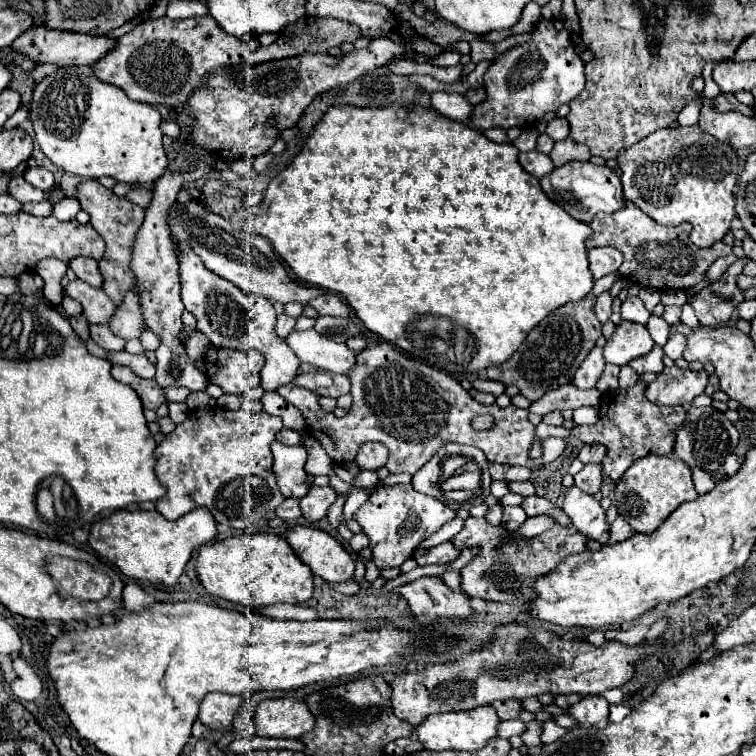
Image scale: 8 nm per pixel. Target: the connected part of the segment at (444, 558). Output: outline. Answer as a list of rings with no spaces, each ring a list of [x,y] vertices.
[[[442,542],[430,550],[418,550],[414,554],[414,560],[418,562],[418,566],[424,564],[448,564],[452,560],[456,560],[460,554],[460,550],[452,544],[452,542]]]

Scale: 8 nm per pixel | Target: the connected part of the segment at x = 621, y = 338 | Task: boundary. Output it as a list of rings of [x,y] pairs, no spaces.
[[[620,322],[604,346],[604,358],[608,364],[626,366],[634,358],[648,354],[652,346],[654,342],[644,326],[638,326],[636,322]]]

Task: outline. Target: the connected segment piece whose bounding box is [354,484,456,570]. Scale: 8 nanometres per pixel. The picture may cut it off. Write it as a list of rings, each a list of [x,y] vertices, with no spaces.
[[[394,484],[376,488],[364,506],[354,514],[354,520],[362,526],[364,534],[370,538],[370,550],[374,554],[374,564],[384,568],[400,566],[404,560],[412,558],[412,550],[430,534],[438,532],[448,520],[456,518],[456,512],[432,496],[424,496],[414,490],[412,484]]]

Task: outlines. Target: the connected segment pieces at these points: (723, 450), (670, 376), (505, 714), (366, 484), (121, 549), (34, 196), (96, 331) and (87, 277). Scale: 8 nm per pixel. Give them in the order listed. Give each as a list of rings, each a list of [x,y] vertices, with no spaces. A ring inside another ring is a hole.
[[[708,406],[708,408],[688,408],[688,422],[684,422],[684,426],[680,426],[680,430],[676,430],[676,446],[674,446],[674,454],[686,462],[690,468],[702,468],[708,472],[716,472],[724,458],[730,456],[734,452],[738,444],[738,430],[734,428],[734,424],[716,408]]]
[[[664,368],[646,388],[646,398],[658,406],[686,406],[704,392],[708,374],[692,368]]]
[[[492,702],[492,706],[496,708],[496,712],[500,714],[502,720],[516,720],[522,712],[520,702]]]
[[[360,472],[356,478],[354,478],[354,482],[352,482],[352,486],[354,488],[374,488],[378,484],[378,474],[376,472]]]
[[[198,508],[180,520],[166,520],[160,512],[118,510],[106,520],[92,524],[88,544],[108,562],[116,564],[122,574],[134,580],[148,580],[158,586],[174,586],[184,572],[192,550],[214,540],[218,534],[214,516],[206,508]]]
[[[14,176],[12,178],[12,182],[8,186],[8,194],[12,198],[16,198],[18,202],[42,202],[44,200],[44,192],[42,190],[36,190],[22,176]]]
[[[90,326],[90,336],[106,352],[120,352],[120,350],[124,350],[124,340],[116,338],[112,334],[112,330],[108,330],[108,326]]]
[[[76,258],[68,266],[74,270],[74,274],[80,280],[88,282],[90,286],[94,286],[94,288],[100,288],[102,286],[104,278],[100,276],[100,268],[98,268],[98,262],[96,260],[92,260],[92,258]]]

